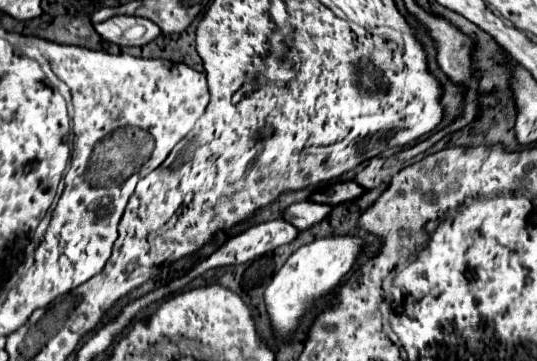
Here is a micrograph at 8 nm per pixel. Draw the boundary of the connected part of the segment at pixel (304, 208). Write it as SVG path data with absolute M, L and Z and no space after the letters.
M298 202L298 204L292 204L284 212L284 220L294 224L298 230L308 230L308 228L316 226L320 220L324 220L328 216L328 212L332 212L332 208L326 204Z

